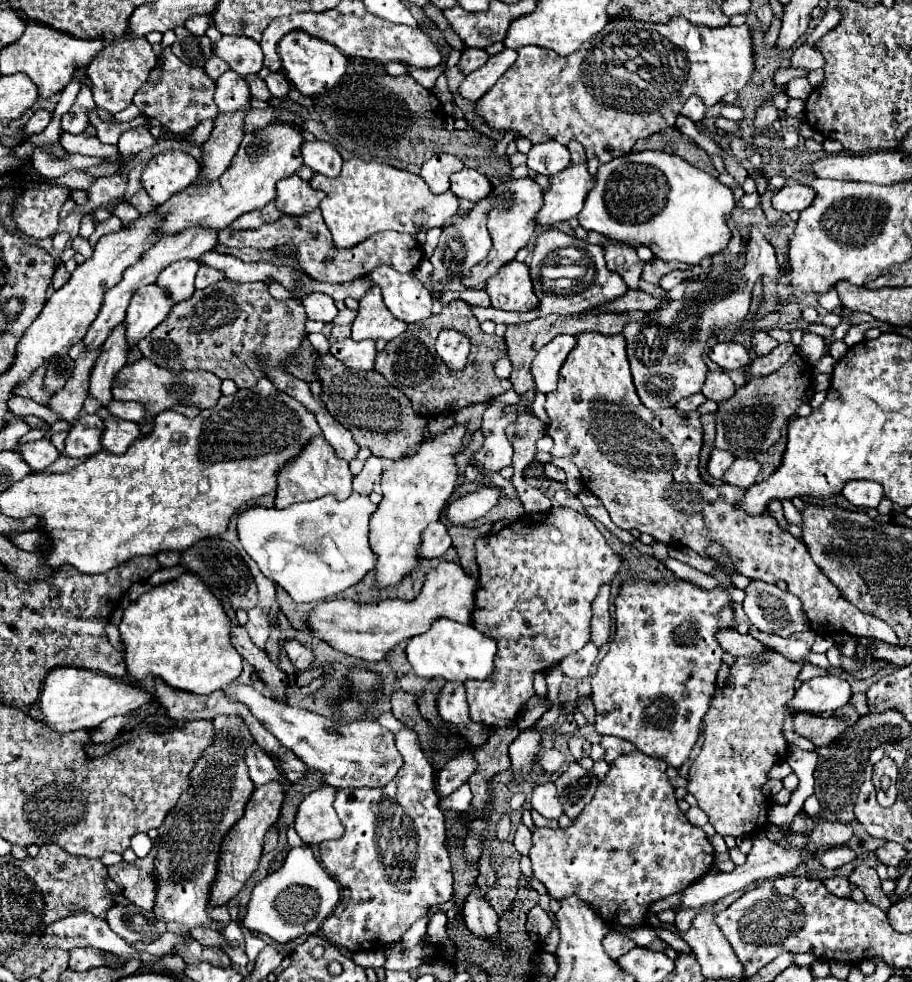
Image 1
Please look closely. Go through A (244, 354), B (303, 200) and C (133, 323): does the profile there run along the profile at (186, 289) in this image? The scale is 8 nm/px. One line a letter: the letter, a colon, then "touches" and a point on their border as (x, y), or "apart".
A: touches (187, 298)
B: apart
C: touches (167, 292)

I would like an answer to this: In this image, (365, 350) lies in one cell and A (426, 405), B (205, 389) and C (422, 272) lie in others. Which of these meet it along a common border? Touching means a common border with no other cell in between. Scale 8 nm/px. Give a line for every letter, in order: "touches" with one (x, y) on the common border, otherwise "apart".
A: touches (373, 360)
B: apart
C: apart

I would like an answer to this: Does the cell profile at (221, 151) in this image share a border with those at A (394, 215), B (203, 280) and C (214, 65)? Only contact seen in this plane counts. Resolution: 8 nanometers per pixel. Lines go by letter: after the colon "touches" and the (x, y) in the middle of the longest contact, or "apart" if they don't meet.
A: apart
B: apart
C: apart

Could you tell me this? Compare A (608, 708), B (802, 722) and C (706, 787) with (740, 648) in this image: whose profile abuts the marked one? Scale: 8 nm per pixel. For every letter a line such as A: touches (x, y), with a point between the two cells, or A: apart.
A: touches (717, 640)
B: apart
C: touches (752, 655)

